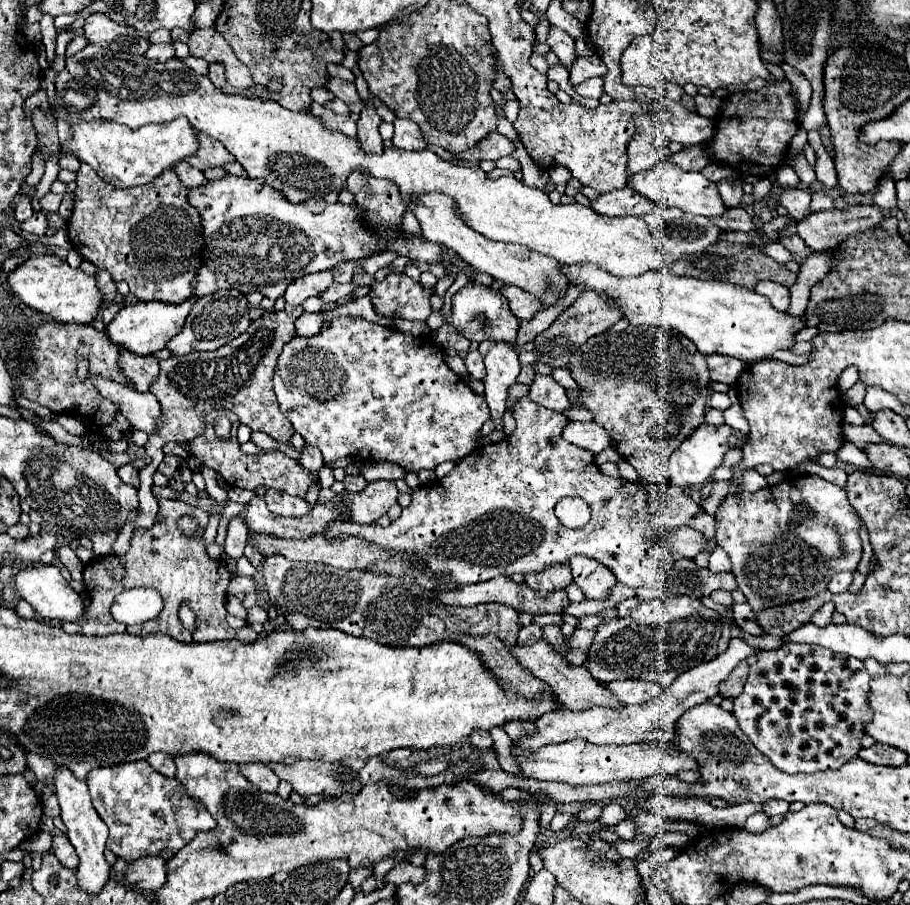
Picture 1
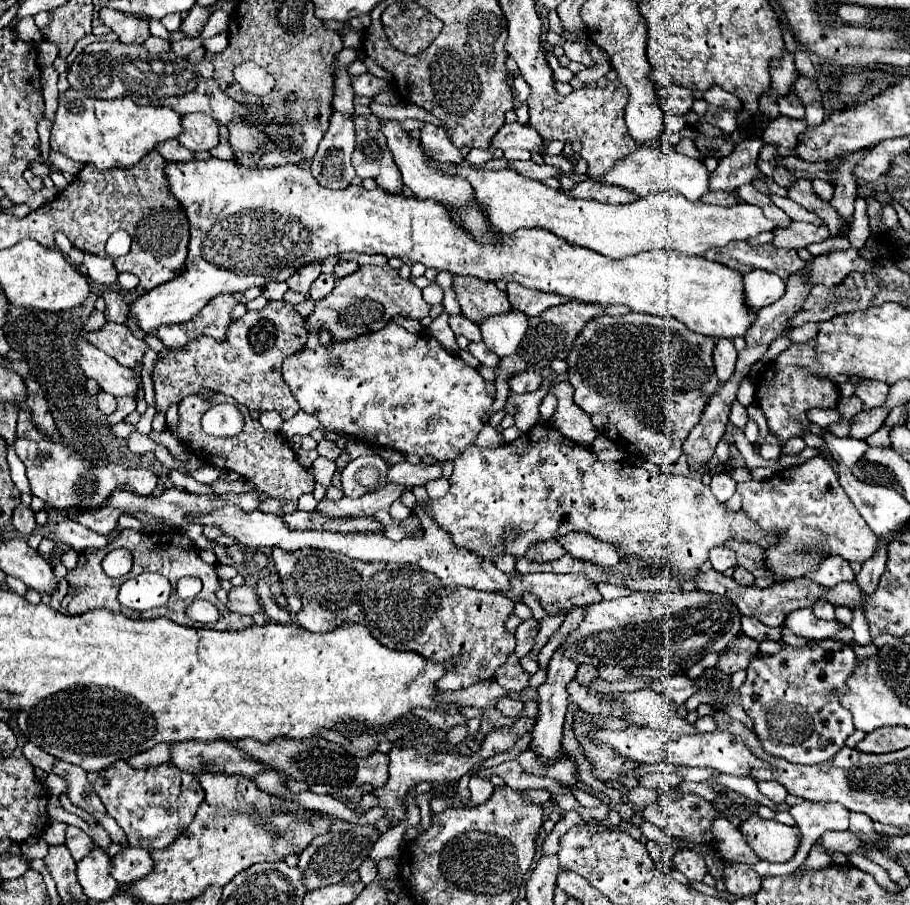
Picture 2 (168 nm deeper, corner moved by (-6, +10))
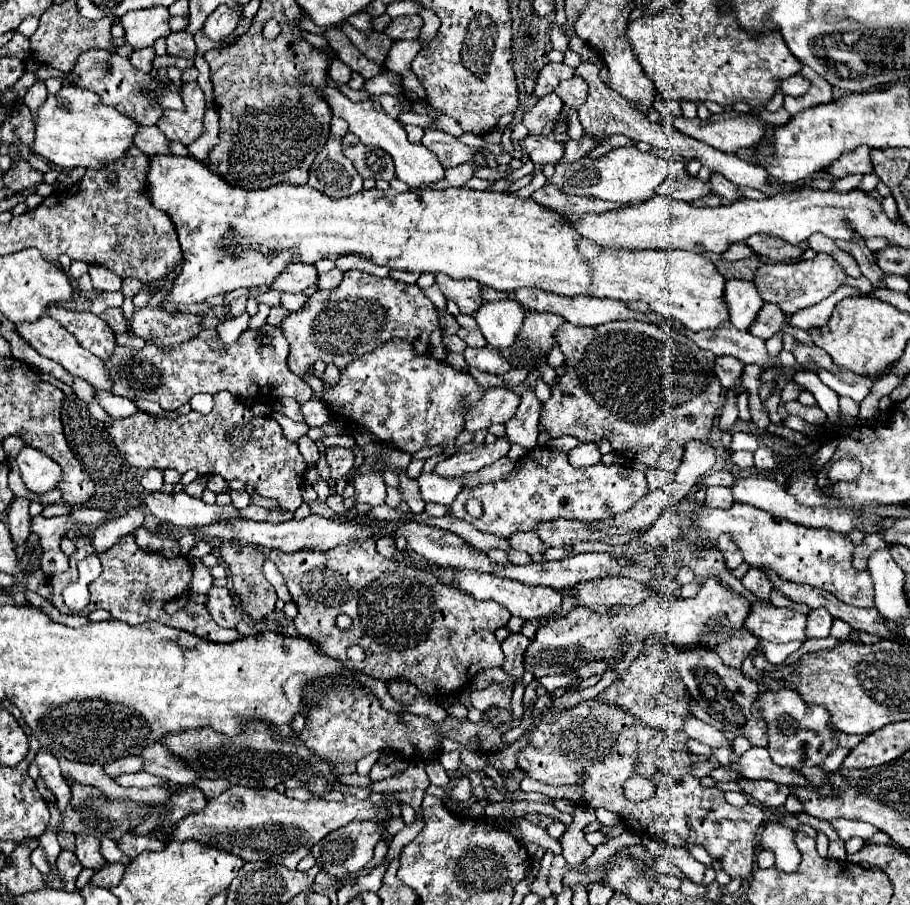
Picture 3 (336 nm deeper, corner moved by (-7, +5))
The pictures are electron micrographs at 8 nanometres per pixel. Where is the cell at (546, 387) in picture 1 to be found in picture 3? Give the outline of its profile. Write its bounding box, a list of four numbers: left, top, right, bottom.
[464,388,520,432]

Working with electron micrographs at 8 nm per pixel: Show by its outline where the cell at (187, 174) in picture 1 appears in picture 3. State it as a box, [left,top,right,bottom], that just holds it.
[134,126,170,156]

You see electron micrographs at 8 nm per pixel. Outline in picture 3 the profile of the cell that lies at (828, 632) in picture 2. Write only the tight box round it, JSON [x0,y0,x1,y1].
[744,602,806,644]

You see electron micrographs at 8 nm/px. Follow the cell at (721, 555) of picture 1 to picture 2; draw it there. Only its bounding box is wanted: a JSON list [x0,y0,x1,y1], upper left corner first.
[709,547,737,571]

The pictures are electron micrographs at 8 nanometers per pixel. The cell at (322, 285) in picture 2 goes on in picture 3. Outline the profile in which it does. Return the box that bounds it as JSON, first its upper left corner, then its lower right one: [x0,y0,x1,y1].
[280,294,308,312]

